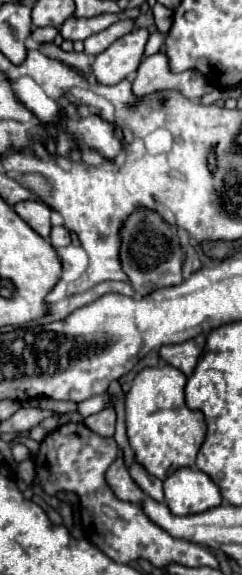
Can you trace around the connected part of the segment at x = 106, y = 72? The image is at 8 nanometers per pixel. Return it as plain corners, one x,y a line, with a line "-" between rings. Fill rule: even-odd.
134,29
132,33
114,41
96,57
96,63
92,65
96,81
100,81
102,85
116,85
122,79
130,77
144,57
146,41
148,29

